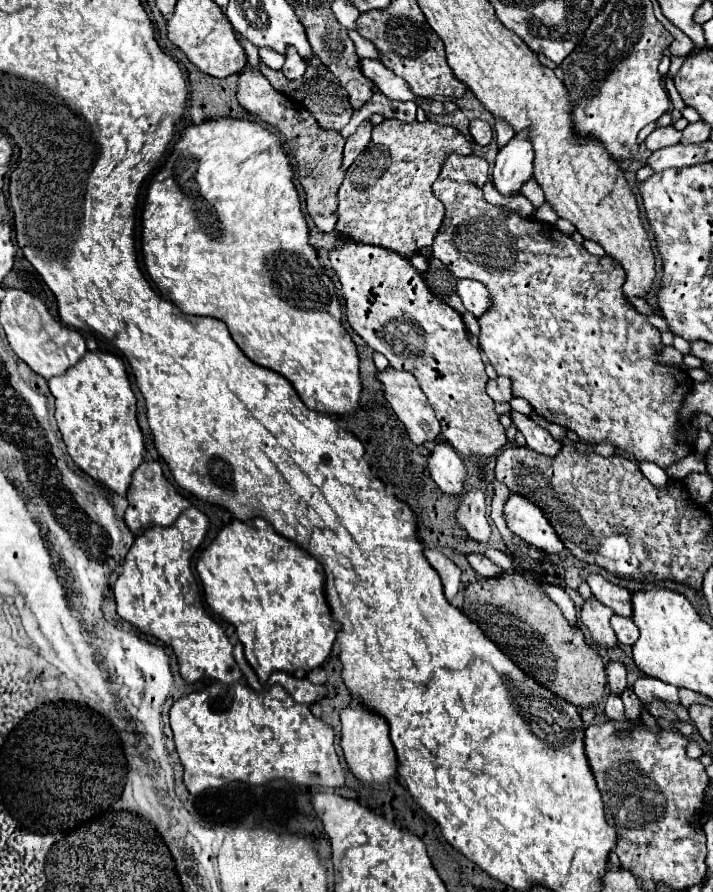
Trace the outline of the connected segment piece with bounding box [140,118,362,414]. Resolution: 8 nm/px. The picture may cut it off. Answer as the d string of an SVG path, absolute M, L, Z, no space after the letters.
M210 118L200 124L188 124L184 128L182 136L172 146L166 160L162 162L162 166L150 178L140 218L142 218L140 236L142 236L144 266L146 266L148 276L154 280L162 298L176 304L184 314L210 316L210 318L222 320L228 326L228 332L234 338L234 342L238 344L238 348L254 364L264 366L268 370L278 372L280 376L284 376L294 386L294 390L298 392L298 396L310 410L316 410L322 414L350 414L356 410L360 390L362 390L360 378L358 378L358 366L360 366L358 352L356 352L356 346L350 340L348 332L342 328L342 322L340 322L342 312L340 312L340 302L334 292L334 284L326 276L322 264L318 262L314 248L308 244L308 226L306 226L304 214L300 210L298 190L292 182L290 160L288 160L286 152L282 150L280 138L276 134L266 130L262 124L250 122L244 118Z

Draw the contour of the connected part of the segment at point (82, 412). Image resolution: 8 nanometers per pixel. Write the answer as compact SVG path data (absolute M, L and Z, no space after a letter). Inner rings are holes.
M86 352L68 372L48 380L56 398L56 422L74 464L118 494L126 494L132 472L144 460L144 438L136 422L136 396L120 356Z

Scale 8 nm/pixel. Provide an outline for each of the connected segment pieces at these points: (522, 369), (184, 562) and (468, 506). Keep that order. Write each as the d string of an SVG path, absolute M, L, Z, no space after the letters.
M436 180L432 184L432 192L434 196L444 204L446 212L444 212L444 222L440 226L440 232L436 236L436 242L432 244L432 252L436 258L440 258L448 270L452 270L452 274L456 278L470 278L470 280L478 280L482 282L490 296L492 296L492 310L486 312L478 322L480 322L480 348L486 352L490 364L496 368L498 376L506 376L512 380L512 396L518 396L518 398L524 398L532 404L534 412L540 414L542 418L554 422L554 424L560 424L568 430L574 430L582 440L586 442L592 442L592 444L598 444L598 442L612 442L614 446L618 446L620 450L626 450L628 454L634 456L636 462L642 462L642 460L648 460L648 462L654 462L658 464L660 468L668 468L670 464L678 462L680 458L688 456L690 452L694 452L692 448L692 442L694 442L694 434L696 430L694 428L688 428L688 438L684 442L680 442L676 438L676 432L680 430L678 426L688 426L688 424L680 424L678 420L678 412L680 412L680 406L682 406L682 400L686 398L688 390L692 390L692 378L682 372L682 370L676 370L676 368L668 368L660 362L656 362L656 350L662 348L662 342L660 342L660 332L650 326L646 322L646 316L638 314L630 302L626 300L626 296L622 294L622 284L624 284L624 270L620 268L620 264L616 264L616 260L612 260L610 256L604 256L604 258L596 258L592 254L586 252L584 246L576 244L570 236L562 234L556 226L550 226L550 224L542 224L538 220L524 220L520 218L518 214L514 212L506 212L506 210L500 210L500 208L492 208L484 196L482 196L482 190L474 184L456 184L452 180Z
M194 506L184 510L172 526L152 526L144 530L126 554L122 572L114 586L114 596L120 618L172 646L178 656L180 674L186 682L212 678L232 684L242 676L232 658L232 644L220 624L208 614L202 590L192 572L192 556L204 542L206 532L208 518Z
M466 490L456 508L456 522L476 542L490 542L490 524L486 520L486 502L482 490Z

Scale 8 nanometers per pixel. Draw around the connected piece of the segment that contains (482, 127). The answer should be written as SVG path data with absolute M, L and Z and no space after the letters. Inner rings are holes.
M470 120L468 132L470 132L470 138L480 146L490 144L490 140L492 140L492 130L484 120Z

